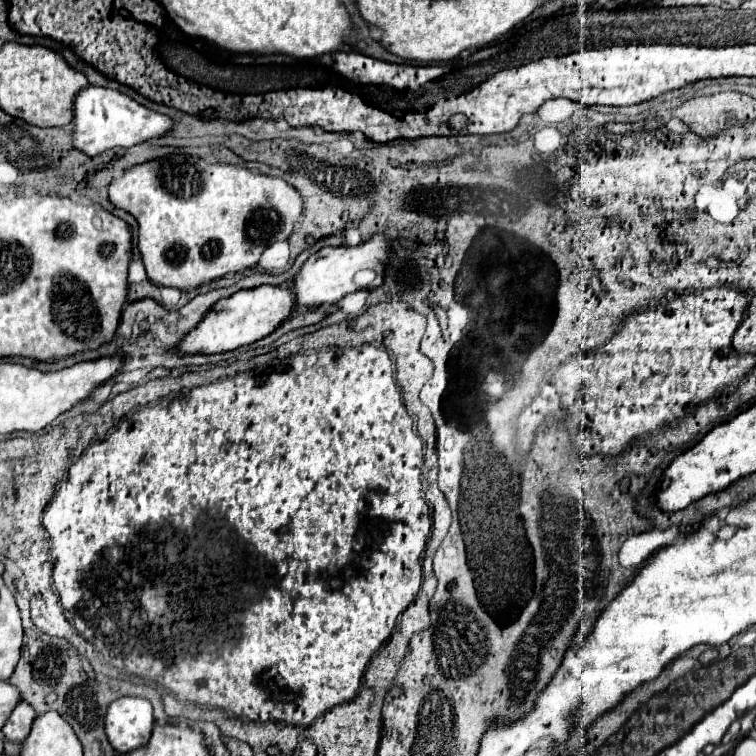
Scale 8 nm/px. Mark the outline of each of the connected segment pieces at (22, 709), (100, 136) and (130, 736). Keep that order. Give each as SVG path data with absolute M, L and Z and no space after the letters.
M20 701L14 713L10 715L10 719L6 721L6 725L2 727L4 739L22 743L32 729L32 721L34 721L34 709L26 701Z
M84 87L74 99L74 117L72 117L72 147L94 157L112 147L134 147L148 139L160 137L172 129L172 119L160 113L154 113L124 93L106 87Z
M142 697L116 699L106 711L104 725L108 741L118 753L140 749L152 737L152 705Z

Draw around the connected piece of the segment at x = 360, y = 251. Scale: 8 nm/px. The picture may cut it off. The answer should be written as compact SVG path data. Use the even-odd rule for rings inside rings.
M374 235L366 243L356 247L324 247L318 253L310 255L306 263L300 267L298 275L292 279L296 307L320 307L320 305L334 305L346 293L358 289L374 289L384 281L384 261L388 257L388 245L384 235Z

